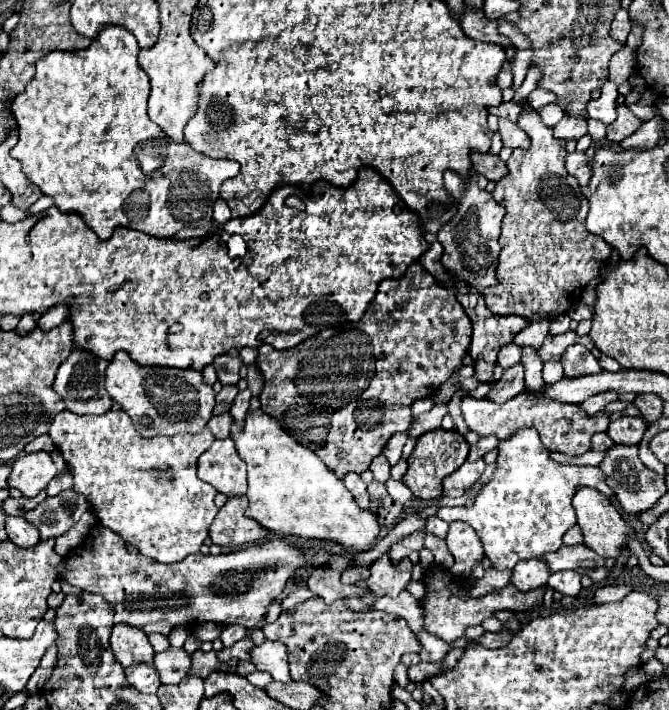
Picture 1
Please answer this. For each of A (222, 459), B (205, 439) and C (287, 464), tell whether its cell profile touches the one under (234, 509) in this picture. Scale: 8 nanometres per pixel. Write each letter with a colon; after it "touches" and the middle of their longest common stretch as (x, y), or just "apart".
A: touches (236, 495)
B: touches (211, 522)
C: touches (253, 517)

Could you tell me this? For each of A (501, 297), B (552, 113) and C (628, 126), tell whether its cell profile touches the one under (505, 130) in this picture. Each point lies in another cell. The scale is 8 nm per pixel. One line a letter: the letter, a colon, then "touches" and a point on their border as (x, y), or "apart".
A: touches (527, 135)
B: apart
C: apart

